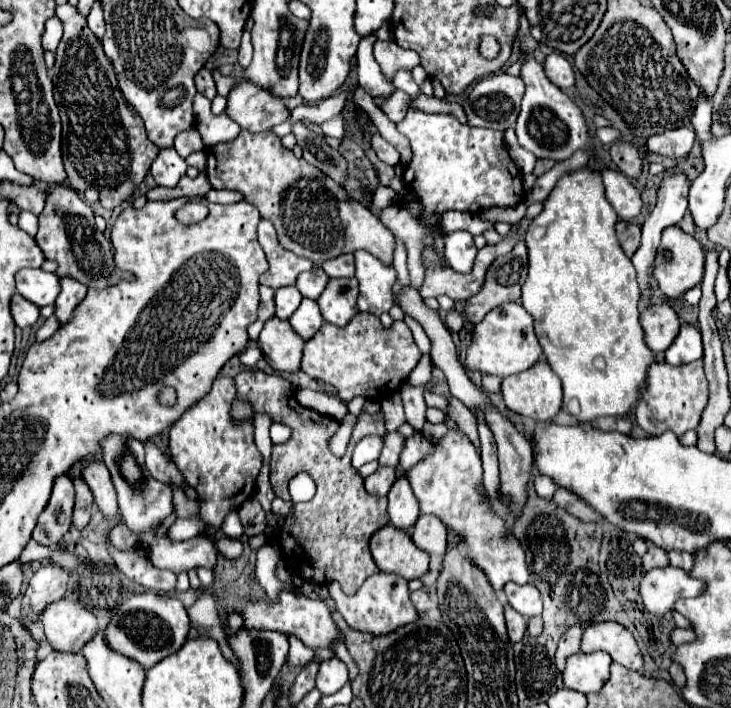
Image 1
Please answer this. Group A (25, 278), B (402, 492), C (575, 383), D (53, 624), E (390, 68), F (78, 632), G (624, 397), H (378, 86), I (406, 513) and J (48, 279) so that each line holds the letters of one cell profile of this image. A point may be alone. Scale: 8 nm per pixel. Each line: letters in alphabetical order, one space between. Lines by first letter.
A J
B I
C G
D F
E
H

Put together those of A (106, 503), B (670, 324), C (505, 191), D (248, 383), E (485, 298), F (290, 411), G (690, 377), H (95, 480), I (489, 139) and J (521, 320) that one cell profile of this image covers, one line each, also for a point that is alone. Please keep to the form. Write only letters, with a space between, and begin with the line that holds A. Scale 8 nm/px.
A H
B
C I
D F
E
G
J

